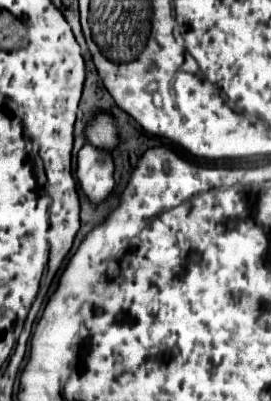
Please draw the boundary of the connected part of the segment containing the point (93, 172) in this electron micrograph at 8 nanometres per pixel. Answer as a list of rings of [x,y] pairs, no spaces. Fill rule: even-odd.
[[[83,145],[77,157],[77,179],[81,191],[93,205],[103,203],[115,187],[111,155],[91,145]]]

